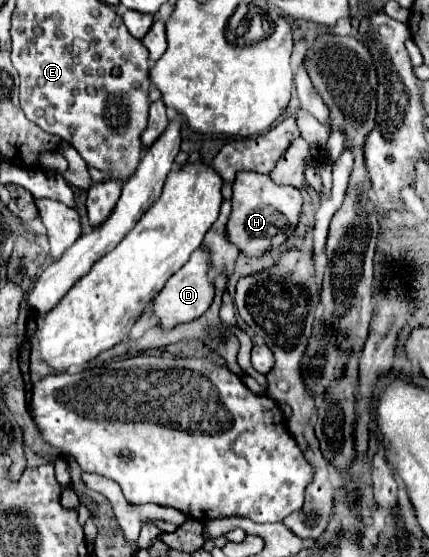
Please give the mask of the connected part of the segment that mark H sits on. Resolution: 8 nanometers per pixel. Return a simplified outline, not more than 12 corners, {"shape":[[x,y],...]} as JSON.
{"shape":[[236,172],[226,238],[260,258],[298,228],[302,194]]}

